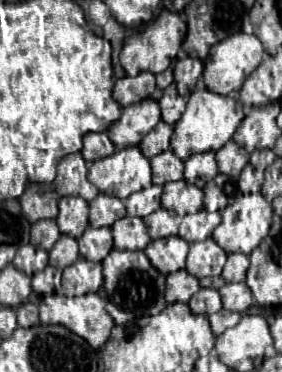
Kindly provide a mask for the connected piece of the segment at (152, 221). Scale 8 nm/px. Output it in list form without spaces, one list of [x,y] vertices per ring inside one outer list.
[[[159,208],[157,212],[149,214],[143,220],[145,220],[145,224],[149,228],[149,236],[153,240],[155,238],[167,238],[167,236],[177,234],[179,222],[181,222],[181,218],[173,210],[165,210],[165,208]]]

